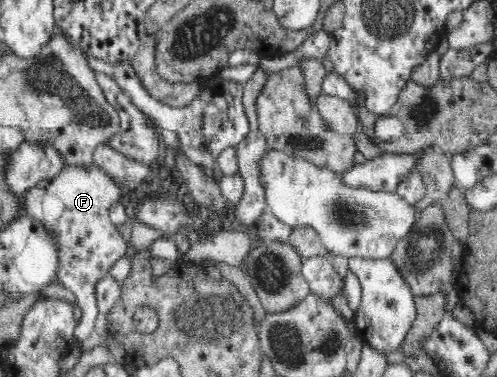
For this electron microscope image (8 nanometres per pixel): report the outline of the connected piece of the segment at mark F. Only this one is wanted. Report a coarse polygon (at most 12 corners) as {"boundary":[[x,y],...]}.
{"boundary":[[93,163],[67,165],[21,196],[57,239],[56,280],[81,307],[99,313],[94,284],[125,256],[110,221],[126,193]]}

